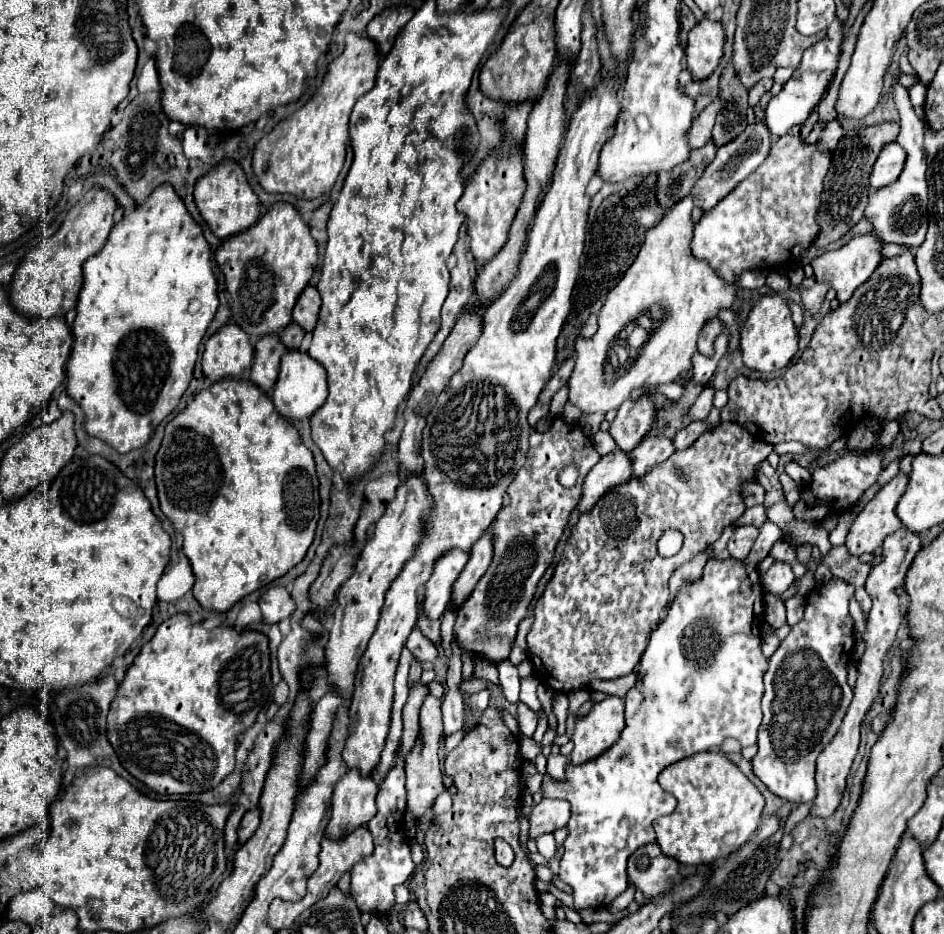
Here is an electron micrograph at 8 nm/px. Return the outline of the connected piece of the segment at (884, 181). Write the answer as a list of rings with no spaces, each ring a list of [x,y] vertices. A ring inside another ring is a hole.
[[[899,143],[885,145],[885,149],[879,153],[877,163],[873,165],[873,171],[869,177],[871,189],[881,189],[881,187],[893,183],[899,177],[899,173],[903,171],[905,155],[907,153],[903,151],[903,147]]]

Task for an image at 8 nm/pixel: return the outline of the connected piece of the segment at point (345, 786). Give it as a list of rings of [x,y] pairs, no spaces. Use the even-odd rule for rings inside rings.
[[[349,769],[345,777],[335,785],[331,803],[331,821],[327,825],[327,837],[341,837],[351,833],[359,825],[371,821],[377,813],[375,797],[379,785],[371,775],[363,775],[359,769]]]

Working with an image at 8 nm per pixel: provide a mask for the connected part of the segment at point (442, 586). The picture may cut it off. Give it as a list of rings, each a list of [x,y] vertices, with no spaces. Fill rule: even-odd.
[[[449,549],[449,553],[443,553],[435,561],[435,569],[429,581],[425,583],[425,601],[423,601],[423,609],[429,615],[429,619],[441,619],[451,599],[451,585],[463,571],[467,559],[469,553],[461,549]]]

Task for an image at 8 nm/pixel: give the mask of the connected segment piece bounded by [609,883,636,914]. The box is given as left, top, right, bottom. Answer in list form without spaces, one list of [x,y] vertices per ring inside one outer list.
[[[629,884],[629,887],[619,897],[615,898],[609,906],[609,912],[616,914],[628,907],[628,905],[634,900],[634,894],[636,891],[635,885]]]

